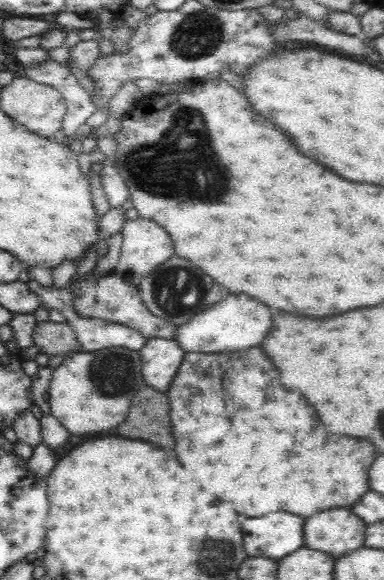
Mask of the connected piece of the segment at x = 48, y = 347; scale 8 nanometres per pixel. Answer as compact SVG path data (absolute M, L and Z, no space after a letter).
M50 320L36 322L32 332L32 344L38 348L38 352L47 354L48 357L54 354L67 356L72 352L76 353L78 348L78 341L71 325Z

